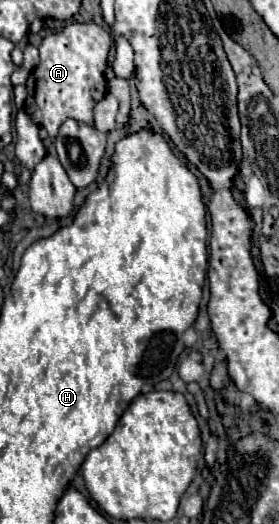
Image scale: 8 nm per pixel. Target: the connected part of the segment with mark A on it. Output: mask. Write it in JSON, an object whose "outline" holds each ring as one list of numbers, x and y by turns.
{"outline":[[68,24,58,34,46,34,38,46,40,62,26,80,28,98,24,108,30,120,46,128,50,136,56,136,60,124,68,118,92,126,94,104,108,94,104,70,110,44,112,36,96,24]]}

